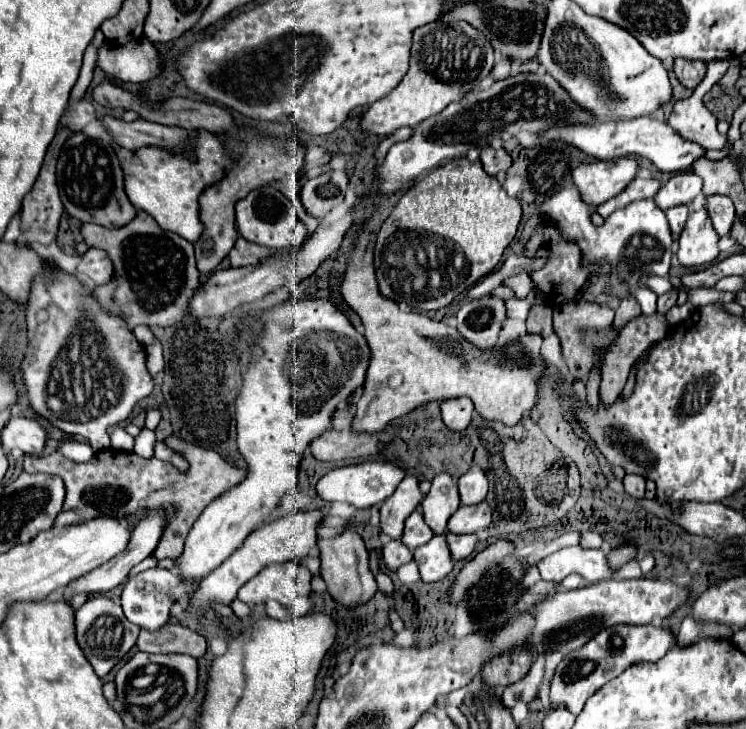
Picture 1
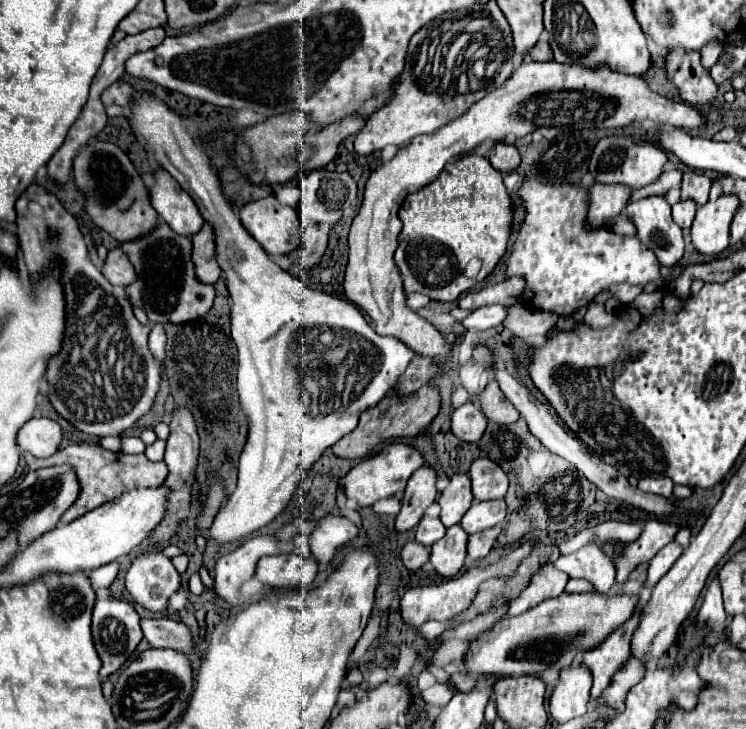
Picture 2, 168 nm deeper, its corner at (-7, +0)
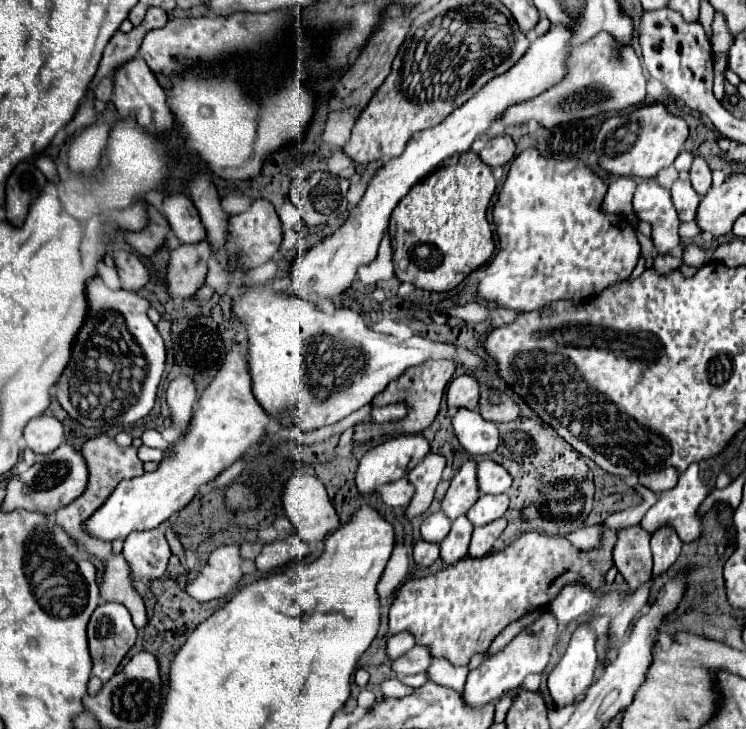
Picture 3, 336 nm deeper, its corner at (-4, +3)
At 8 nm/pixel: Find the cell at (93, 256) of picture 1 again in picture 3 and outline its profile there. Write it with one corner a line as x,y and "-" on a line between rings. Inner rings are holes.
117,251
115,265
117,265
119,277
121,277
123,289
127,289
127,291
141,291
151,281
151,273
149,273
145,261
137,253

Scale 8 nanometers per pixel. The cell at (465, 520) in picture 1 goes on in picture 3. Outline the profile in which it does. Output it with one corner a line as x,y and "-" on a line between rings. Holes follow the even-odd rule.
505,493
503,495
481,495
479,501
469,509
467,517
475,527
481,527
481,525
487,525
503,517
507,507
509,507
509,497

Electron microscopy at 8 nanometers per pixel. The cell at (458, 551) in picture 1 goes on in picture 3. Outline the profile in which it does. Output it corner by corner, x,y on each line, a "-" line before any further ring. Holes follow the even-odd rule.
495,519
483,527
475,527
473,531
473,539
469,545
469,557
483,557
491,551
495,539
503,533
503,529
507,527
507,519

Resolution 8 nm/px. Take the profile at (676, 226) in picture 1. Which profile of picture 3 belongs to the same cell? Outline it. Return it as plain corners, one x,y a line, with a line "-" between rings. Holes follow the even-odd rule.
677,179
671,187
671,195
673,195
673,205
679,213
679,219
681,221
693,221
701,197
691,187
691,181
689,179

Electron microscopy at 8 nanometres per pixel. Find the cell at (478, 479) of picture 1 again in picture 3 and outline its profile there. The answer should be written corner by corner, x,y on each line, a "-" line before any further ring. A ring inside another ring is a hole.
491,459
479,461
479,489
481,493
505,493
511,487
511,475

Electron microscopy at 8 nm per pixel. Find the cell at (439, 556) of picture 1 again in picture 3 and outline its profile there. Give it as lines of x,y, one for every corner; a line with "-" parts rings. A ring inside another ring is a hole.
463,515
459,517
453,527
451,533
445,537
445,541
441,543
441,559
451,565
457,563
459,559
467,557
467,549
469,549
469,541
471,541
471,533
473,533
473,525
471,521

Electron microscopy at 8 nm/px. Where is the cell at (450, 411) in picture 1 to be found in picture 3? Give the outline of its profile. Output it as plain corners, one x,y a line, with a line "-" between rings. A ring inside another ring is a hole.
459,409
453,417
453,429
459,443
471,455
489,455
499,447
499,429
485,421
477,411

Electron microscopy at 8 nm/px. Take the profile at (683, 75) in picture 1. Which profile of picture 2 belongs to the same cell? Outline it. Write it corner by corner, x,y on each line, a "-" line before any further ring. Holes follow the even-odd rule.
708,42
702,50
700,50
700,60
702,60
702,66
706,68
706,70
710,70
716,62
718,62
718,56
720,56
720,52
722,52
722,44
720,42

